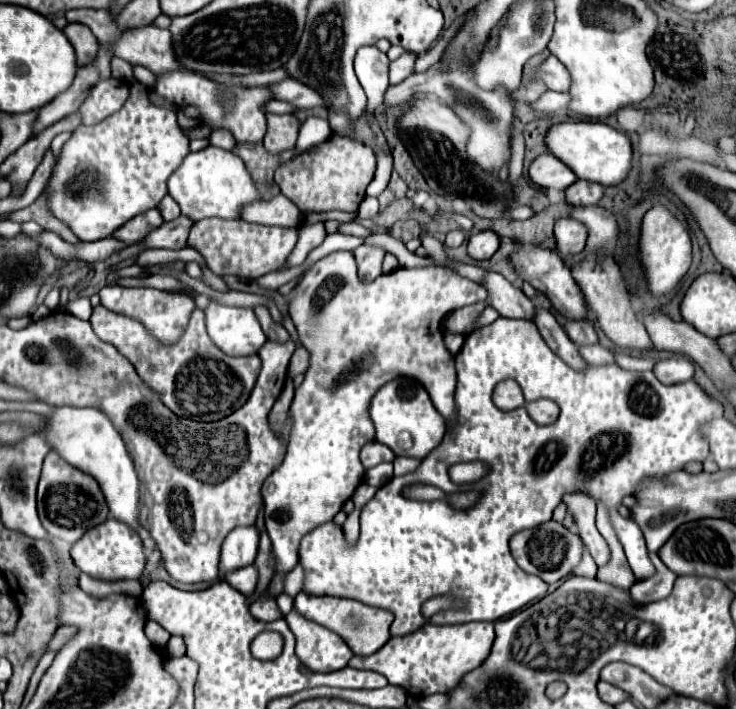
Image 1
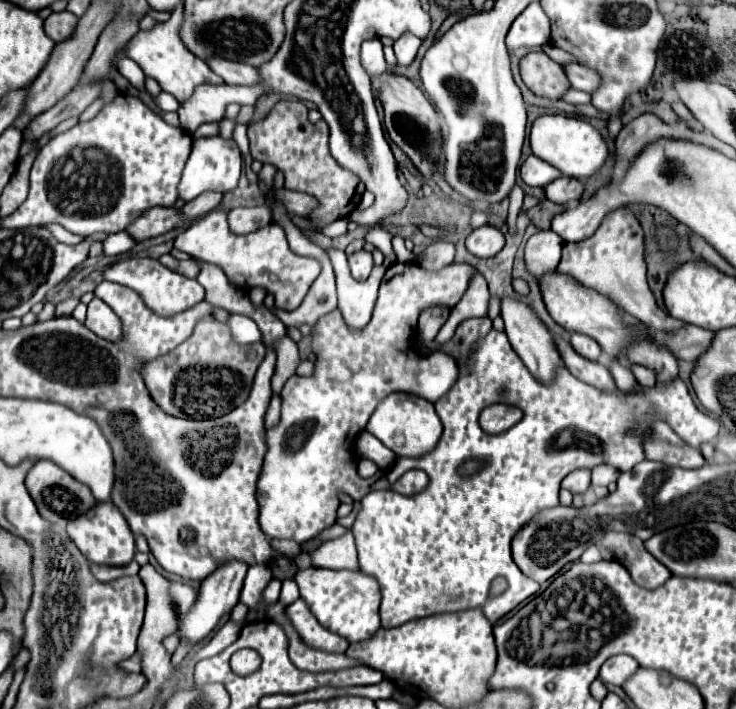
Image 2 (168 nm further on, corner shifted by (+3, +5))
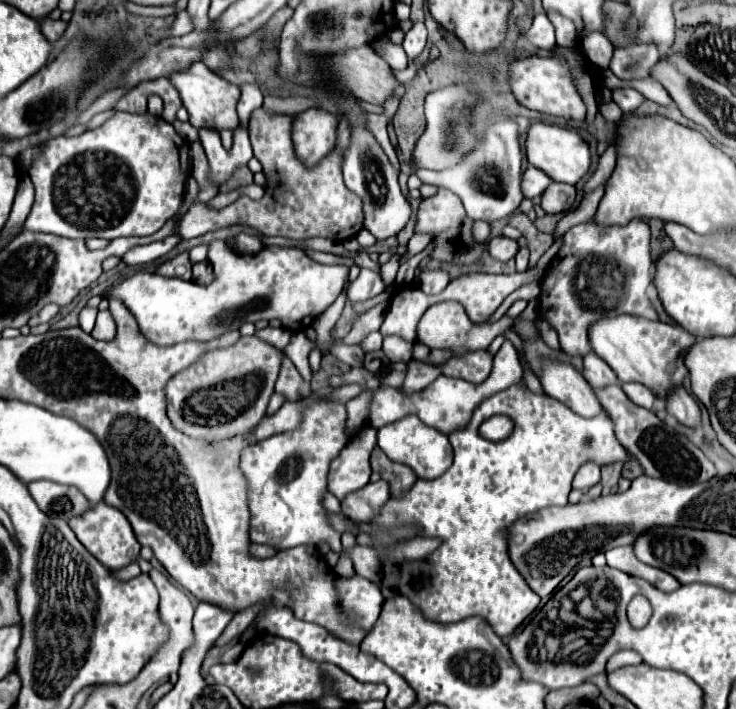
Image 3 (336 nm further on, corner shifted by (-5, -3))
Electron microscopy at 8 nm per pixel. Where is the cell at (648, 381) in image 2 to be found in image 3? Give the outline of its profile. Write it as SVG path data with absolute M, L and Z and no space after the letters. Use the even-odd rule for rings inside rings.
M640 382L622 384L622 390L626 392L626 396L628 396L634 404L638 404L638 406L642 406L642 408L654 408L654 404L656 404L656 400L658 400L658 396L656 396L648 386L644 386L644 384L640 384Z

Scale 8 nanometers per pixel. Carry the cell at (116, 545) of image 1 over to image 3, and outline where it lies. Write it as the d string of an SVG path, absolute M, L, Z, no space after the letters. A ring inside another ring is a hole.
M106 502L92 506L92 510L88 510L88 514L82 514L80 518L72 518L72 522L68 522L68 524L74 530L76 538L86 546L86 550L110 570L120 570L120 568L136 562L140 556L140 542L136 540L132 528L130 528L130 522L126 520L126 516L120 510L116 510L114 506L108 506Z

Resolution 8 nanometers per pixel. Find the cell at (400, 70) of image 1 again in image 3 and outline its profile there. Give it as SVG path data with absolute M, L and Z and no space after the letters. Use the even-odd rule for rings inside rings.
M416 22L406 32L402 48L406 50L406 54L408 54L410 60L416 60L420 56L420 52L424 50L424 46L426 46L426 26L424 26L424 22Z

